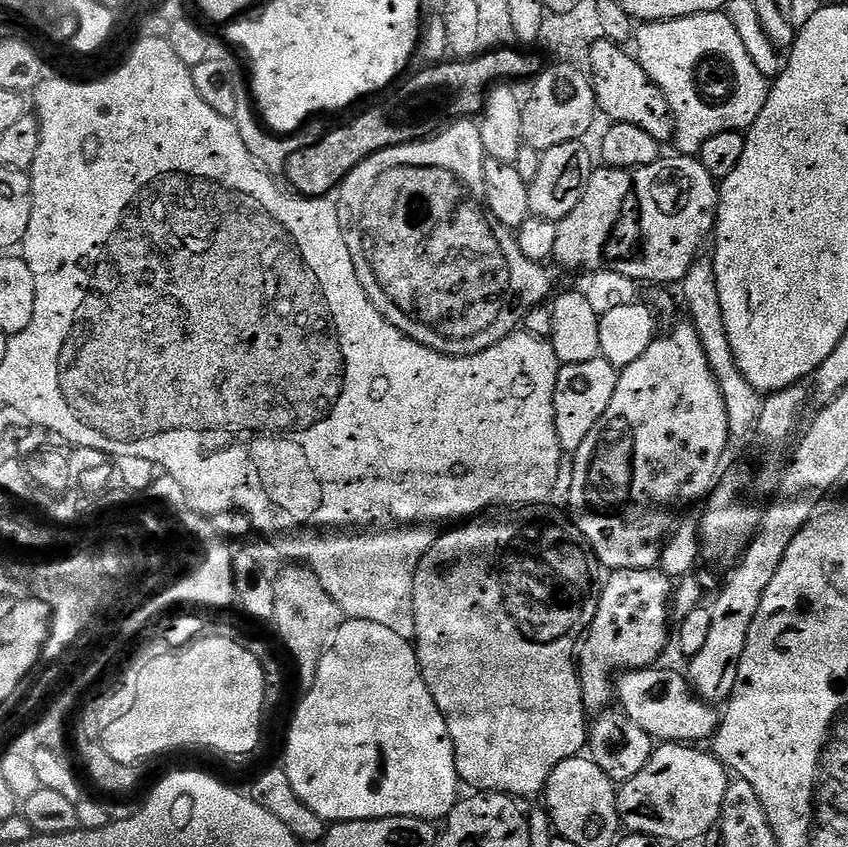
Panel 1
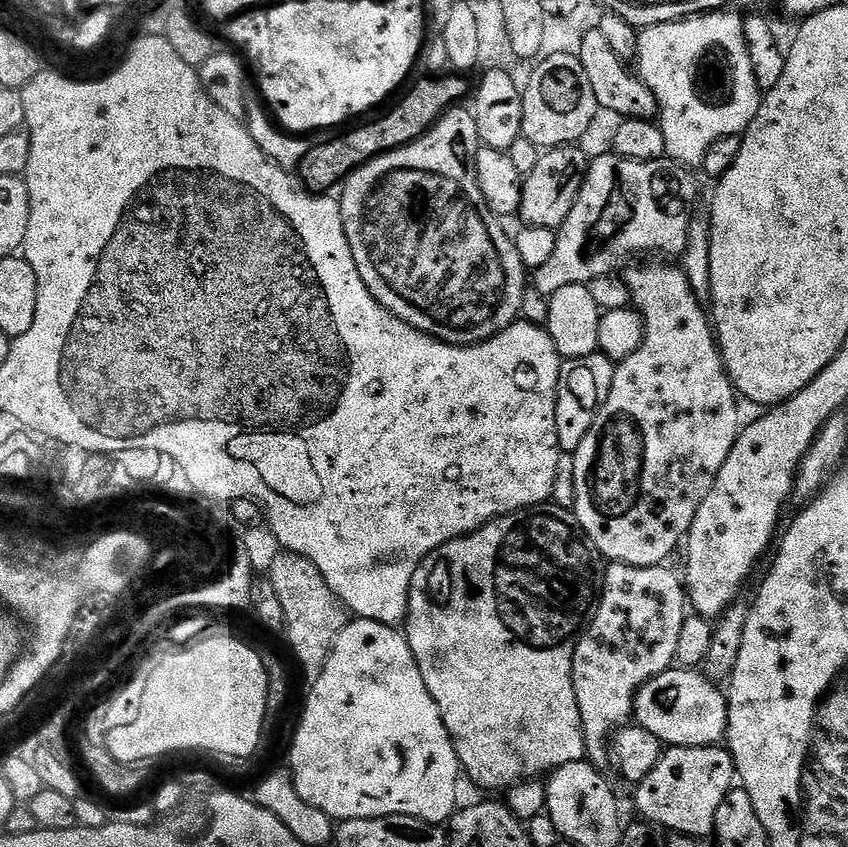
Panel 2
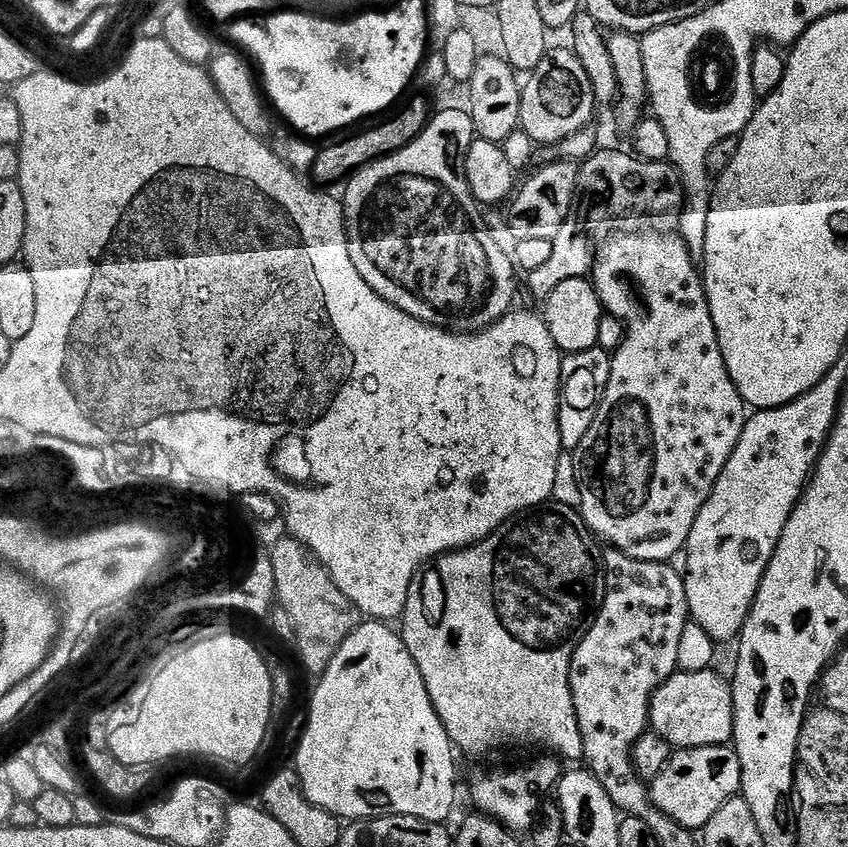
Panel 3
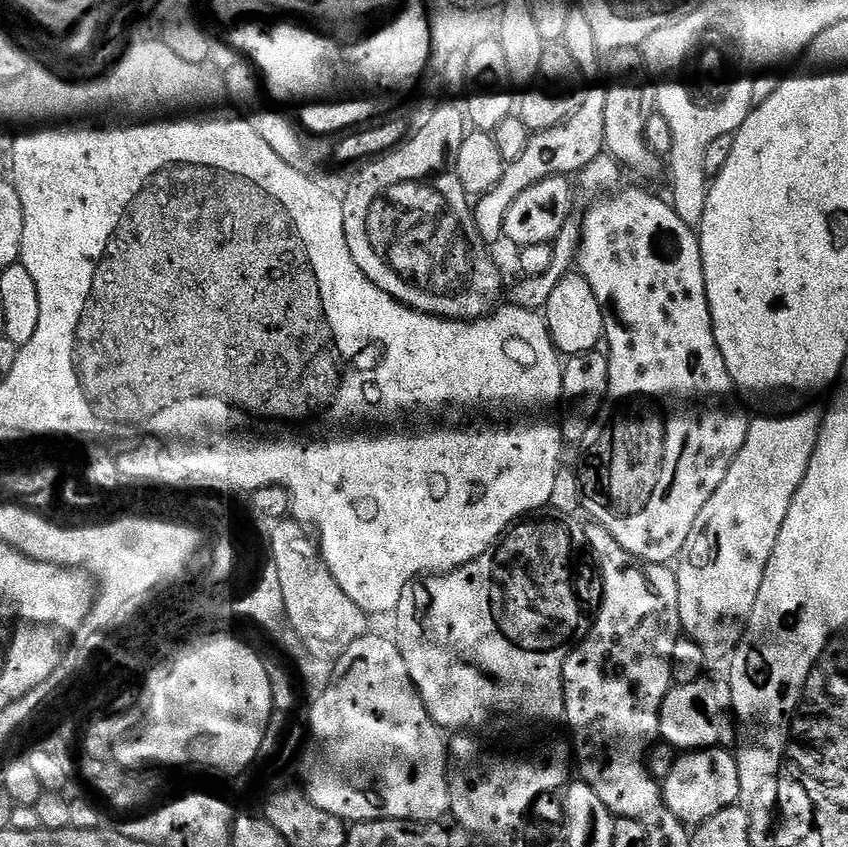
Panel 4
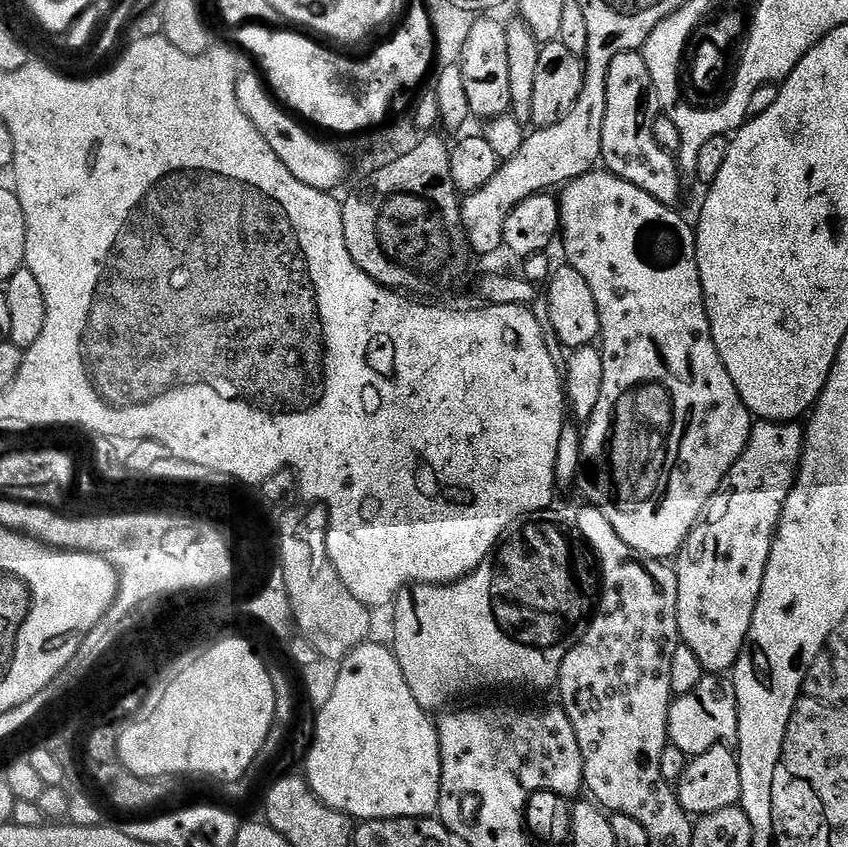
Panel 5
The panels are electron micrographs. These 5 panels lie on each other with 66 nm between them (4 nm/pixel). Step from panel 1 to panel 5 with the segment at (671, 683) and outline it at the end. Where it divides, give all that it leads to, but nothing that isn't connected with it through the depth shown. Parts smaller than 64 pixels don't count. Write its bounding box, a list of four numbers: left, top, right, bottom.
[668,674,740,758]

